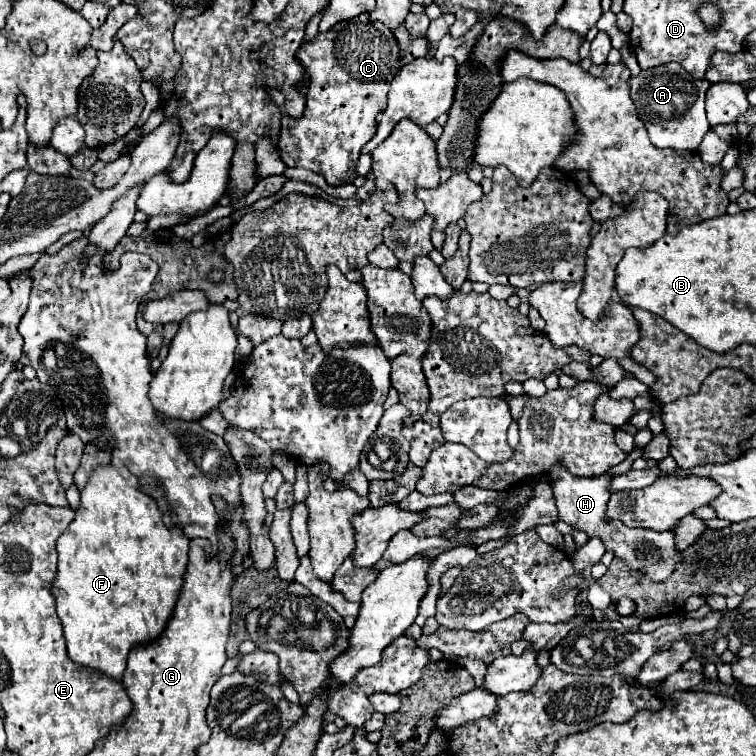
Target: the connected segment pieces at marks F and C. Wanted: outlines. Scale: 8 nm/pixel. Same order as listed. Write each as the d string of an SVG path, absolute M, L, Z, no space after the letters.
M98 466L80 492L80 506L74 514L74 520L56 540L58 570L52 582L56 614L64 626L70 658L76 664L100 670L114 680L122 680L128 652L136 644L160 636L172 616L182 576L188 566L190 538L184 536L182 526L176 522L170 528L164 524L156 502L138 490L138 480L124 466Z
M364 12L352 20L334 24L328 32L320 32L316 38L302 42L296 52L296 58L302 62L310 76L308 104L300 118L290 118L286 112L282 116L280 130L280 156L290 168L306 168L326 178L328 184L340 186L354 182L356 162L360 158L362 146L372 138L376 130L376 116L386 108L386 94L389 92L392 78L400 70L400 54L394 34L378 20L370 20L370 14Z

